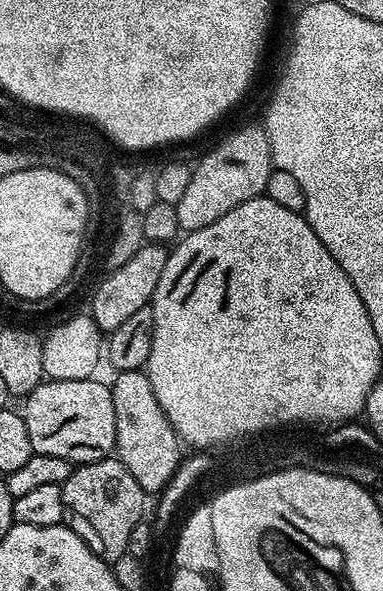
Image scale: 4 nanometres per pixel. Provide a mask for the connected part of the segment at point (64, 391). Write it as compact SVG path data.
M98 378L88 380L51 380L43 379L25 397L24 415L28 426L28 438L32 438L35 453L40 456L64 458L72 466L107 459L115 451L116 410L112 406L110 384L101 384Z

